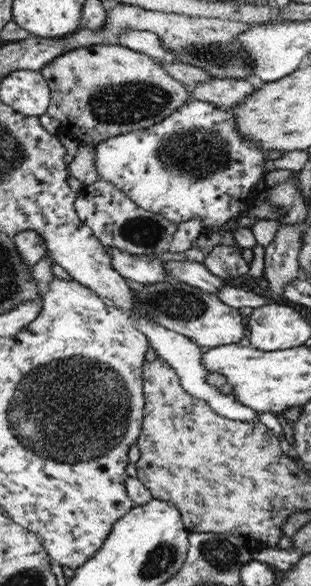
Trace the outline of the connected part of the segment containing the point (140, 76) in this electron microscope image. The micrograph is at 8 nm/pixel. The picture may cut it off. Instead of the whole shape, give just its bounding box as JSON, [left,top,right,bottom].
[40,44,192,146]

